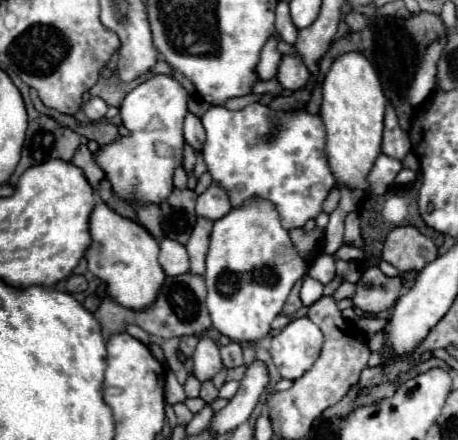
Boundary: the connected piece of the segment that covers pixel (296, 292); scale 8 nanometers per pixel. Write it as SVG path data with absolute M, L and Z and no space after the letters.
M304 277L292 287L292 291L290 291L290 295L288 295L286 303L284 303L282 315L292 315L292 313L296 313L296 311L302 307L302 301L300 301L300 287L302 287L302 281L304 281Z

